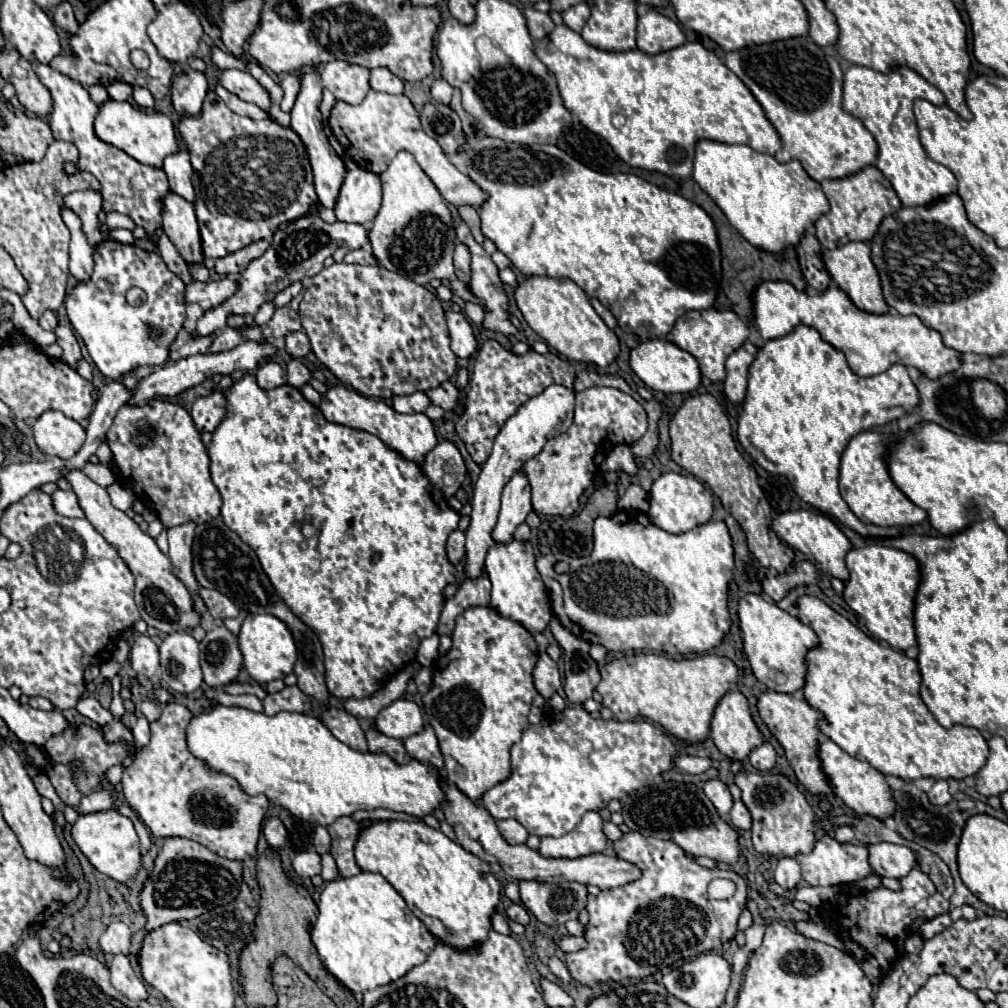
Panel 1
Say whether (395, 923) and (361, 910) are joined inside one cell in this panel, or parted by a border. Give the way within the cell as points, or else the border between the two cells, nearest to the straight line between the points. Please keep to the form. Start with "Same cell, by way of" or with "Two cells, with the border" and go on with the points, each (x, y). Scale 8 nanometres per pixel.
Same cell, by way of (397, 923), (403, 935)

